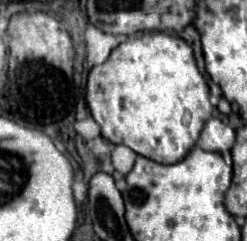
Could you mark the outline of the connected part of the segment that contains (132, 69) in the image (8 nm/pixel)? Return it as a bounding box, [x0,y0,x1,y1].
[85,32,212,164]

